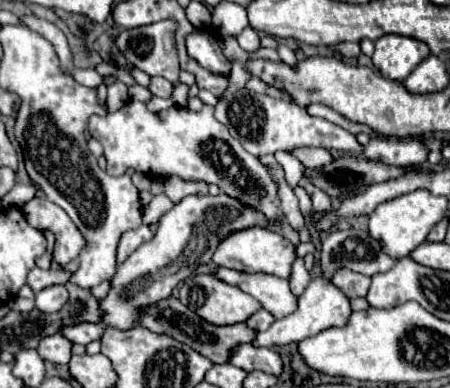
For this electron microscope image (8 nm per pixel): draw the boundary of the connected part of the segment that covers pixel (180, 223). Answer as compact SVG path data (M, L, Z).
M219 193L217 197L213 195L205 195L205 197L197 197L197 195L189 195L185 197L181 203L173 205L173 209L169 213L165 213L157 225L157 233L155 237L141 245L135 253L131 253L125 263L117 263L117 271L111 279L111 289L107 293L107 297L99 299L99 311L101 311L101 321L99 325L103 329L107 327L115 327L119 331L129 331L133 327L137 327L143 319L143 311L157 305L163 299L171 297L171 291L185 281L189 275L195 273L195 269L201 263L209 263L213 249L217 247L217 243L221 241L221 237L227 237L229 233L237 231L237 229L247 229L253 225L269 225L271 221L265 221L265 217L261 217L261 213L253 213L253 209L245 209L245 205L241 205L239 201L233 201L229 195Z

